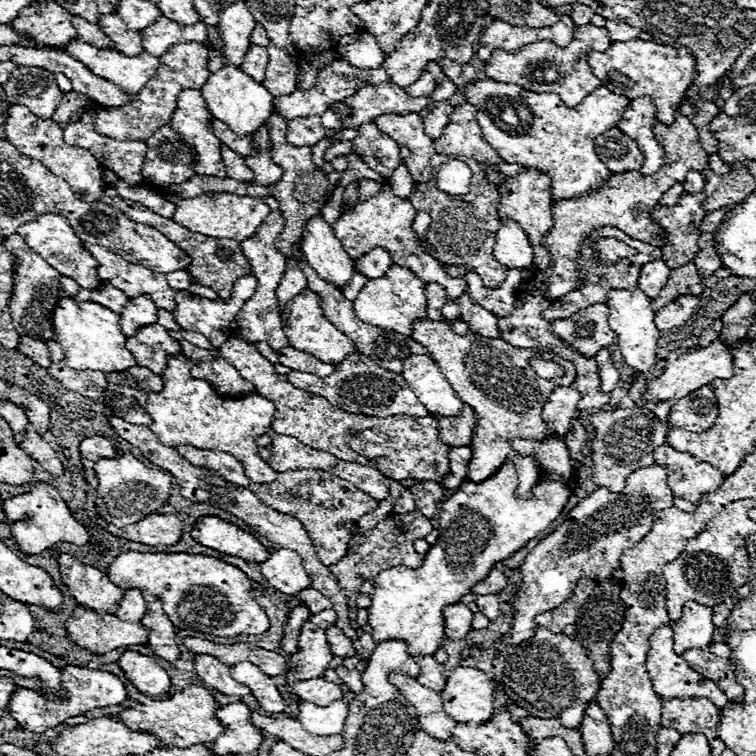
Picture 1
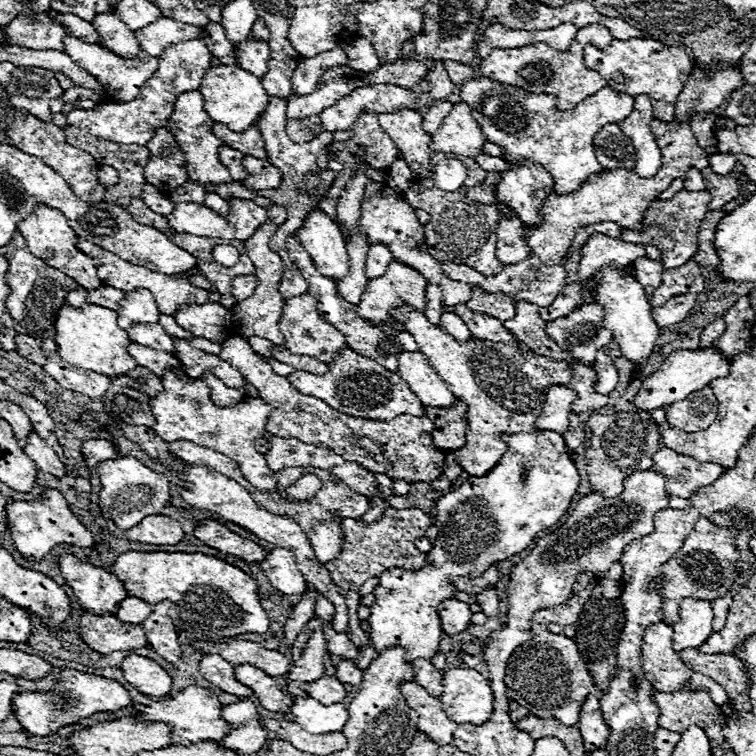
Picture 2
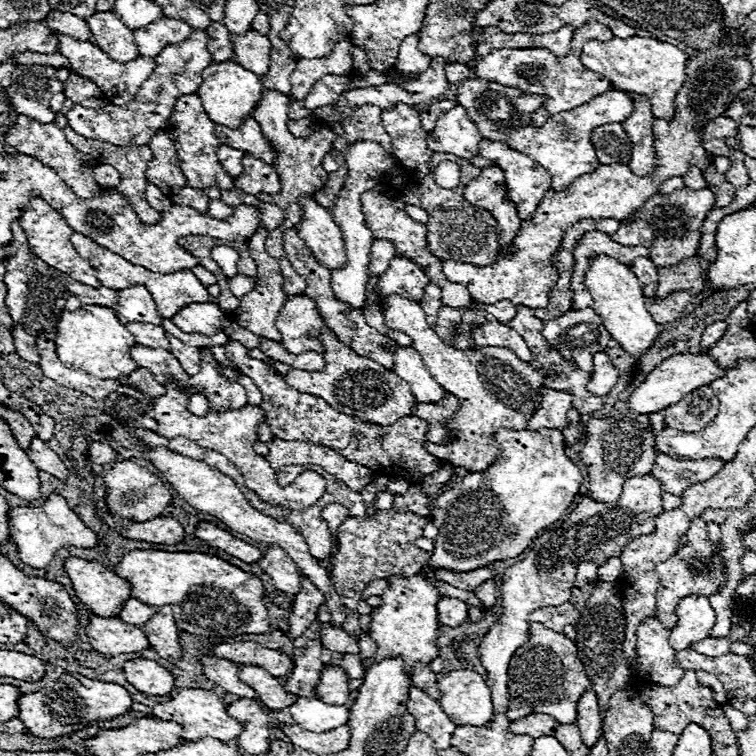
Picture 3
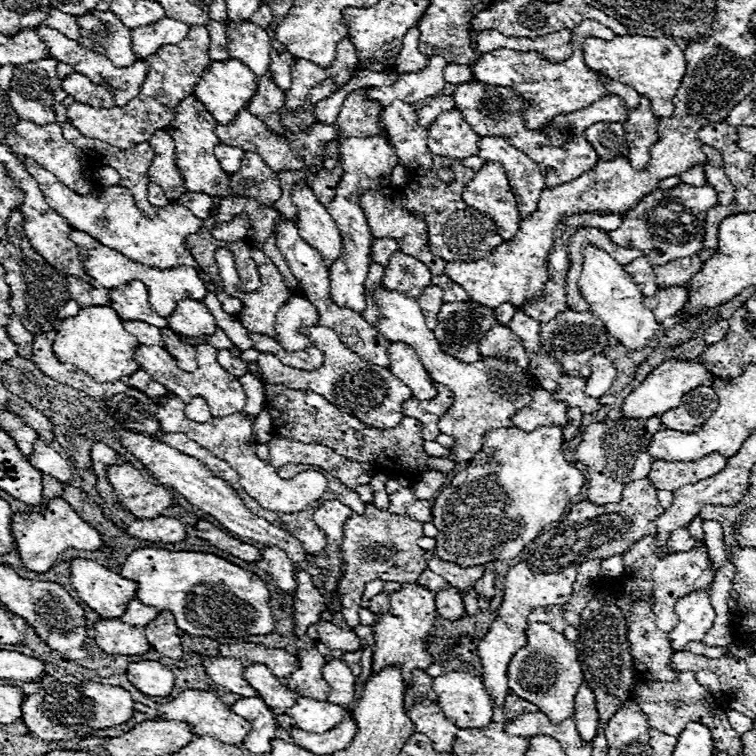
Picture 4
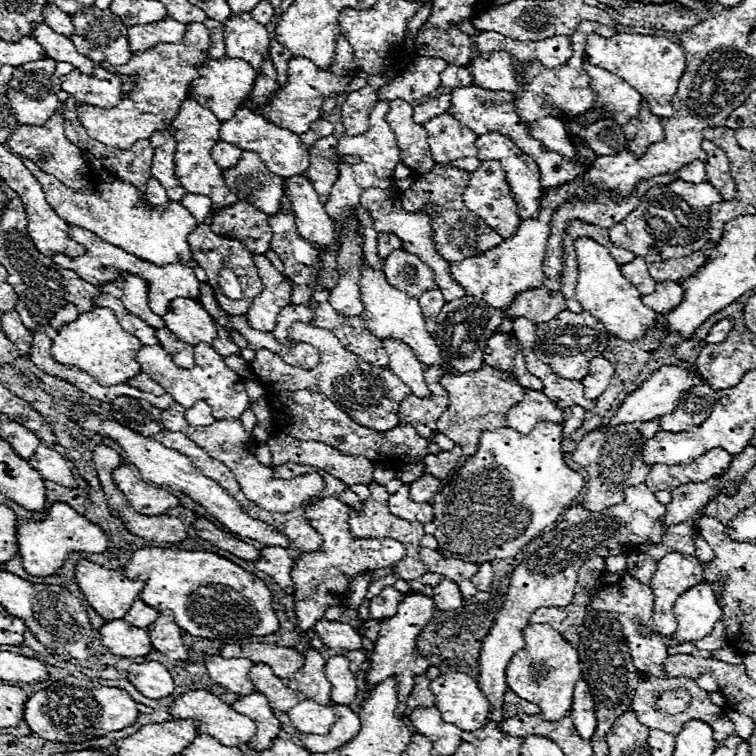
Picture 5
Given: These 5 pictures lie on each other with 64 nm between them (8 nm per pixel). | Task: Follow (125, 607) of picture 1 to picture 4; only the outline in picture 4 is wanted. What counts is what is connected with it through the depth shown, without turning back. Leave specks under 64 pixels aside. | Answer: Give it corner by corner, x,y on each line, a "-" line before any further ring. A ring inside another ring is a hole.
134,598
132,602
128,602
128,608
126,608
122,620
128,622
128,624
132,624
132,626
144,628
148,622
152,622
152,618
156,618
156,614
158,614
156,608
146,606
146,604
142,604
140,600

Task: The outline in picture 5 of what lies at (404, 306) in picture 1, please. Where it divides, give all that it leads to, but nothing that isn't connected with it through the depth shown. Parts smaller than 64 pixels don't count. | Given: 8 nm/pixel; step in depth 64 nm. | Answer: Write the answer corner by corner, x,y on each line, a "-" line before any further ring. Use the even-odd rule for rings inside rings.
394,250
388,258
384,258
384,274
388,284
396,286
398,290
418,298
424,290
436,288
434,272
428,264
424,264
416,254
406,250

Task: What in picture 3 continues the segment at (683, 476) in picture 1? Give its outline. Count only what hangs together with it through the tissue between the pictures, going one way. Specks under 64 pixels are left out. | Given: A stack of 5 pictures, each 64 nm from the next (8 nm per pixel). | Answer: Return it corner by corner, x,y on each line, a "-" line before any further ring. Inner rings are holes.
658,454
650,474
654,478
660,478
664,492
678,496
688,486
710,480
714,474
722,470
722,466
724,462
720,462
718,458
704,458
700,462
692,462
692,460
674,460
666,454

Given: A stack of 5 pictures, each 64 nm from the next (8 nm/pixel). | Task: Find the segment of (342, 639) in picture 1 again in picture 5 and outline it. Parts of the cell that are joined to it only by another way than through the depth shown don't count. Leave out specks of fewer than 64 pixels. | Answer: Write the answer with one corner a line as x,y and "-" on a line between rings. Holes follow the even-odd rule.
320,620
316,622
314,630
320,636
320,640
324,642
324,646
328,648
348,648
348,650
362,648
362,636
350,624

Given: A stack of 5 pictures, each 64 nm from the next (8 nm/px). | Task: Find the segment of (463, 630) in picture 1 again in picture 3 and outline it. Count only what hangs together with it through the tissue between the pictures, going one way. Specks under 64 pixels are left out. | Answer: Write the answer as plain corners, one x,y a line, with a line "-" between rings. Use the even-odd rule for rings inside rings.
442,596
438,602
438,620
444,626
460,626
468,620
468,606
466,602
450,596

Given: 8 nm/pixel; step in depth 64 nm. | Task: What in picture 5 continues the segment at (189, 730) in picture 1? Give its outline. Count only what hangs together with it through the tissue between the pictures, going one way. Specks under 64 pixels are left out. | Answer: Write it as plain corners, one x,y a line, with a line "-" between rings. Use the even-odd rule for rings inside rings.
190,690
186,694
182,694
178,700
174,700
172,708
170,708
172,718
194,718
200,724
200,734
212,734
212,738
224,742
226,746
236,746
236,748
244,748
248,746
250,738
254,738
256,734
256,722
248,716
238,714
230,704
224,704
218,696
206,692
206,690

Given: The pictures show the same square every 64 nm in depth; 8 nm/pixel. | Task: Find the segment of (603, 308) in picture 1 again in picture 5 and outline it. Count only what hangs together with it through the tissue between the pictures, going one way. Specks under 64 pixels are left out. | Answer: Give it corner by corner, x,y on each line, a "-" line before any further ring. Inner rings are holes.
570,310
560,312
546,324
536,326
536,350
542,354
538,356
542,362
550,364
556,376
568,380
582,380
588,374
588,364
594,356
600,356
606,350
608,332
590,312
574,314

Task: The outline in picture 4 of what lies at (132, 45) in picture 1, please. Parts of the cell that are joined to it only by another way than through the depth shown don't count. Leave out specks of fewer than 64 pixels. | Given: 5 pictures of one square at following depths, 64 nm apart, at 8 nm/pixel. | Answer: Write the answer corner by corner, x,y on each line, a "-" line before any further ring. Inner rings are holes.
92,10
80,16
80,30
80,46
104,54
114,66
130,66
136,60
130,30
110,10

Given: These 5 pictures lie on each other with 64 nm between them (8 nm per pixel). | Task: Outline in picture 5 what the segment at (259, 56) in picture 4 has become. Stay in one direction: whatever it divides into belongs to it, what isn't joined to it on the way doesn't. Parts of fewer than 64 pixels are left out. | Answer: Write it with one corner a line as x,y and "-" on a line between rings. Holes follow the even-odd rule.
232,14
230,20
224,22
224,36
226,36
226,56
242,58
248,64
252,64
254,70
258,72
262,66
262,60
270,48
270,36
268,36
266,28
260,22
254,22
254,18
250,14
240,14
240,16

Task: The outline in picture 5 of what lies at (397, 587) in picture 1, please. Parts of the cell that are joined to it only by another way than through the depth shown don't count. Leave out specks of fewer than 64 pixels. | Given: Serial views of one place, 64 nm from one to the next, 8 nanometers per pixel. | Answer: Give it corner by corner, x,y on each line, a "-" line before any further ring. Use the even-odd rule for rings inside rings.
540,420
530,434
520,434
510,428
484,432
480,436
478,450
454,472
448,484
432,500
434,524
438,528
434,536
438,540
438,548
444,550
442,554
446,558
474,564
490,562
494,558
512,558
540,530
554,524
584,486
584,478
564,464
560,442
562,424
548,420
-
406,594
398,606
398,614
380,622
378,638
374,642
374,650
368,660
370,664
366,670
366,684
370,690
372,686
394,676
398,680
398,708
396,708
398,716
402,716
406,710
406,698
414,686
414,676
424,674
430,666
430,662
416,652
416,636
428,624
430,618
432,618
432,598
422,594

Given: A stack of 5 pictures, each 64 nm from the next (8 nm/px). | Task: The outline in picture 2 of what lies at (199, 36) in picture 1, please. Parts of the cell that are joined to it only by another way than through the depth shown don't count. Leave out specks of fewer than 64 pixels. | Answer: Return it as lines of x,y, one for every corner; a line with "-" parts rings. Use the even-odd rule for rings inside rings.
164,16
152,22
152,26
144,26
134,34
136,34
136,40
140,42
140,48
156,58
160,52
164,52
164,48
172,44
180,44
180,42
186,42
188,38
198,38
198,36
204,38
202,28
184,24
172,18
164,18

